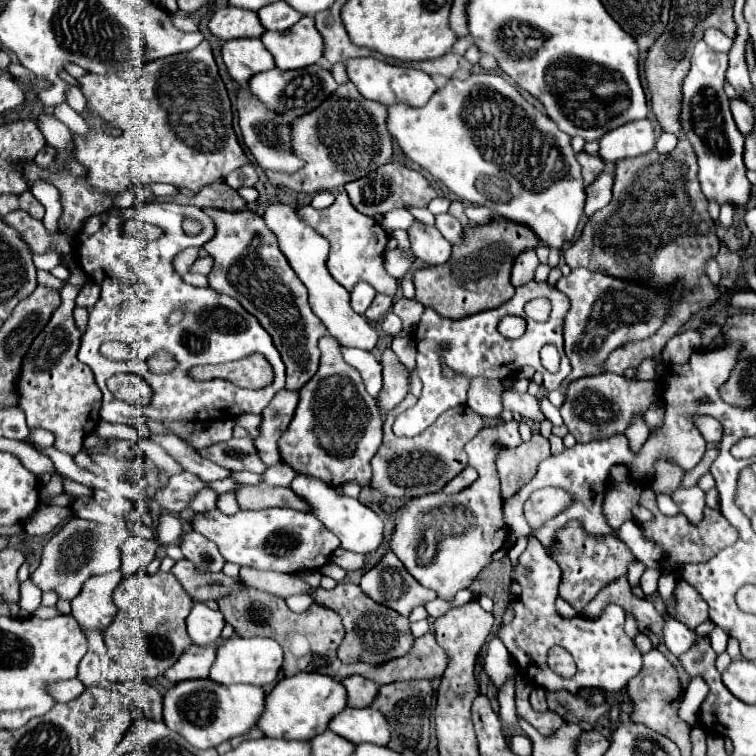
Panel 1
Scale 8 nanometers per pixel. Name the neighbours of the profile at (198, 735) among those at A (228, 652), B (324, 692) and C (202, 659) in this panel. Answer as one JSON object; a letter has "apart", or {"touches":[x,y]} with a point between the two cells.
{"A":{"touches":[214,681]},"B":{"touches":[263,710]},"C":{"touches":[191,679]}}

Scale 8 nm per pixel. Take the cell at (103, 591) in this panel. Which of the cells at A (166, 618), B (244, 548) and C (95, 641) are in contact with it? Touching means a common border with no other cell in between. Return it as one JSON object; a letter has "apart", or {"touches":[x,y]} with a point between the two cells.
{"A":{"touches":[114,604]},"B":"apart","C":{"touches":[93,628]}}

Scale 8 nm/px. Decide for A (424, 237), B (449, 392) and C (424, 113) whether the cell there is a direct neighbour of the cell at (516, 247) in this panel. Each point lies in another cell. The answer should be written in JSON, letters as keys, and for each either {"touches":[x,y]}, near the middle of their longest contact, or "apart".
{"A":{"touches":[444,263]},"B":{"touches":[472,313]},"C":{"touches":[521,224]}}

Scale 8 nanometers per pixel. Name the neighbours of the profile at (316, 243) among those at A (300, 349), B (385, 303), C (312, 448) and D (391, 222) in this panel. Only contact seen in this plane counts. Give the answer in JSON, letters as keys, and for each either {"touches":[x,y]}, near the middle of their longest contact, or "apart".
{"A":{"touches":[295,274]},"B":{"touches":[368,319]},"C":{"touches":[336,338]},"D":"apart"}

